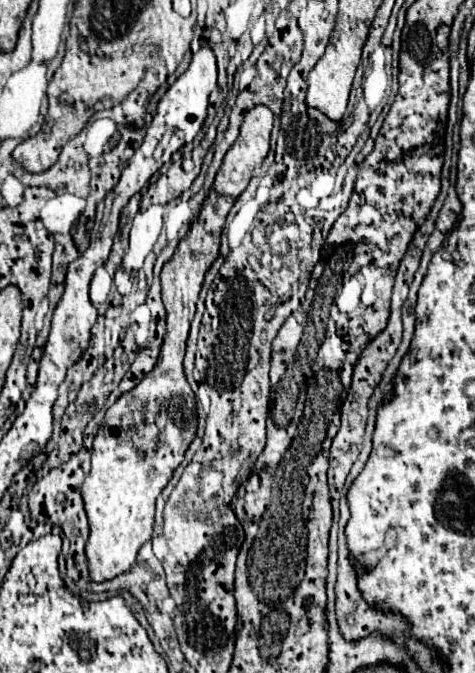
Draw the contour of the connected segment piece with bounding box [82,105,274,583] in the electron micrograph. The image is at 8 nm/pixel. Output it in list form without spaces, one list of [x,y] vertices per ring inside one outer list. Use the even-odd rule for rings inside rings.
[[[256,105],[246,113],[240,137],[226,153],[198,221],[190,227],[174,257],[162,269],[162,301],[168,311],[168,329],[158,363],[132,391],[124,393],[106,411],[104,425],[94,437],[92,469],[82,485],[82,499],[90,523],[86,557],[90,577],[98,583],[130,571],[140,547],[152,537],[156,499],[172,479],[174,469],[182,463],[184,453],[196,437],[196,397],[182,367],[186,339],[204,277],[220,253],[220,235],[226,215],[240,193],[248,187],[254,169],[266,159],[270,151],[272,125],[274,113],[266,105]]]

